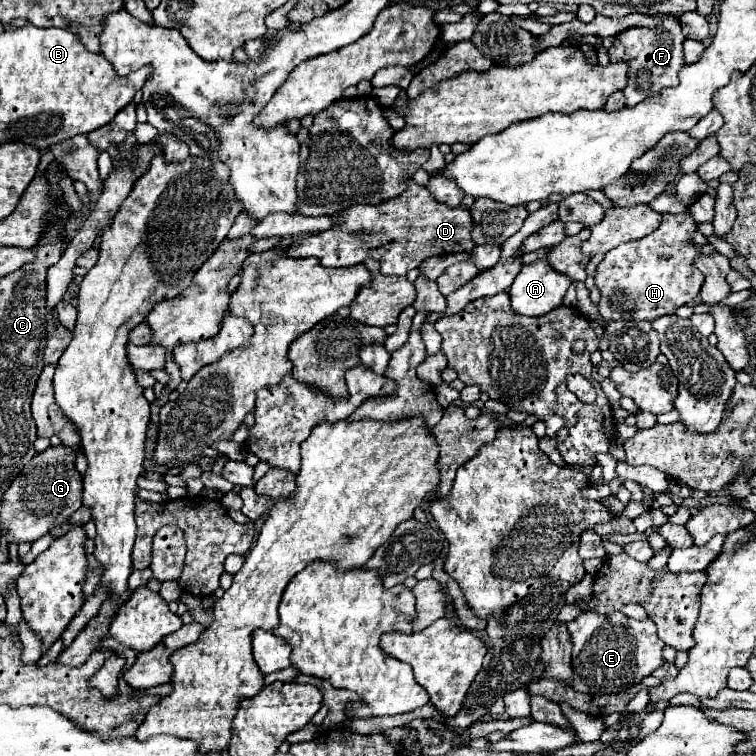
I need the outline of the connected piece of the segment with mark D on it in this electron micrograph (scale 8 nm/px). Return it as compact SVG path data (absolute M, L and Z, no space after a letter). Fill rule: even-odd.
M409 183L409 187L399 197L377 205L357 203L331 217L335 219L331 229L285 247L285 253L303 257L313 255L325 267L351 267L363 263L367 257L373 257L381 263L383 275L407 275L407 271L417 269L427 257L471 251L475 247L469 237L473 227L469 209L449 209L447 205L433 201L429 191L415 183Z

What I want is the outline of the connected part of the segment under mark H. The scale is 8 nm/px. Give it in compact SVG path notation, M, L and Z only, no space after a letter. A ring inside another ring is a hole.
M685 209L679 215L665 213L661 225L647 237L625 243L615 247L613 251L605 253L605 259L599 263L597 273L595 273L595 283L601 291L601 301L599 301L599 313L605 321L615 321L615 319L657 319L661 315L671 315L675 313L677 307L691 303L703 285L705 275L697 269L695 259L701 257L701 251L695 247L695 229L697 223L691 215L689 209Z

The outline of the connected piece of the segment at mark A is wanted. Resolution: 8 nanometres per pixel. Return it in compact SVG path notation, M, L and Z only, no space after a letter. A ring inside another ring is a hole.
M545 259L523 265L509 289L513 311L519 315L545 315L559 305L573 281L557 271Z

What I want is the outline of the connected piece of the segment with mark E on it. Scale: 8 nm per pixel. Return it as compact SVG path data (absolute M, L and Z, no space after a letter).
M587 611L577 615L575 621L567 623L567 631L573 641L573 689L579 693L619 693L631 685L637 685L643 677L651 675L663 663L663 647L665 643L657 637L657 627L651 619L635 621L625 617L621 611L611 615L601 615L595 611Z

